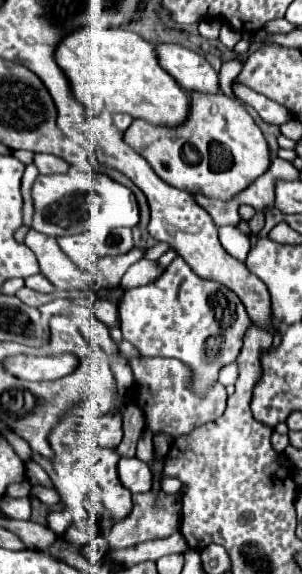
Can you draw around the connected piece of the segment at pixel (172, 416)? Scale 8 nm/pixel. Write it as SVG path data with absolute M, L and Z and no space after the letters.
M133 357L127 359L131 371L133 371L133 403L143 411L145 417L145 429L149 429L153 435L167 433L173 441L181 435L191 433L195 427L205 425L209 421L215 421L225 411L227 393L223 385L215 385L207 393L207 397L197 397L191 391L191 371L187 365L183 365L177 359L161 359L161 357Z

